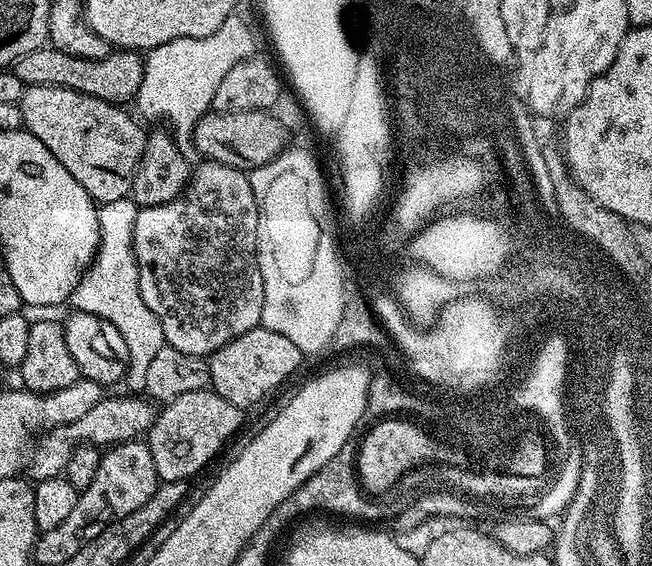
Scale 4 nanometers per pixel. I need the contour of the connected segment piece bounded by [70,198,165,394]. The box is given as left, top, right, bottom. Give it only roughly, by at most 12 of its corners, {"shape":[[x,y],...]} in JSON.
{"shape":[[131,198],[99,205],[100,246],[71,307],[125,339],[127,391],[165,347],[142,300]]}

